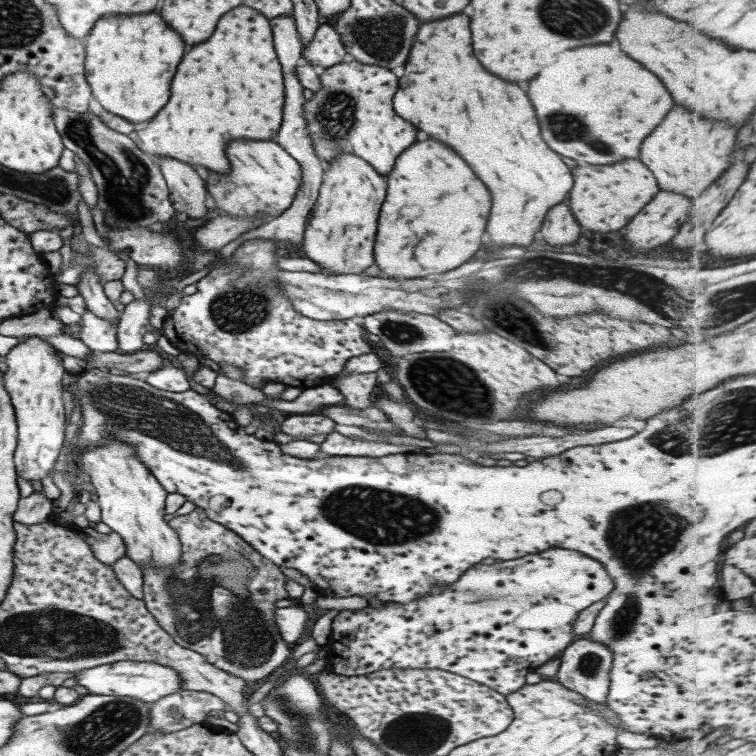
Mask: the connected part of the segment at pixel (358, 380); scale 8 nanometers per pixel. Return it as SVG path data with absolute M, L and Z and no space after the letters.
M375 372L348 375L338 373L331 379L332 386L344 396L343 404L346 407L363 410L371 407L369 393L373 390L373 386L377 384L375 377Z

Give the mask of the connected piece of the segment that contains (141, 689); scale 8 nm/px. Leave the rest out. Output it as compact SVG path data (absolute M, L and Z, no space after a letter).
M119 661L93 668L77 670L72 676L79 686L84 686L91 694L115 695L135 698L141 702L155 703L163 696L180 691L182 680L171 667L154 662Z

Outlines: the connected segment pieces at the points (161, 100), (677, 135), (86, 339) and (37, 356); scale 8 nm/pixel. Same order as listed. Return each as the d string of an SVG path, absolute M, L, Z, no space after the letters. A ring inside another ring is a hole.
M157 12L137 14L137 16L115 16L101 18L93 24L84 43L84 77L102 110L120 116L132 125L153 118L169 98L169 82L175 74L175 66L183 56L183 40L167 28Z
M673 106L663 122L651 130L639 146L639 160L651 170L661 190L671 190L683 196L701 196L705 188L709 188L731 166L735 142L737 130L727 122L711 122L701 114L693 116L689 110Z
M85 309L80 314L77 332L79 340L92 352L116 351L116 324L96 317L90 310Z
M23 337L9 350L2 359L5 366L2 373L4 389L10 396L15 420L16 420L16 447L14 448L13 462L16 474L24 478L29 483L45 478L47 473L53 468L57 453L61 448L64 439L65 414L63 413L63 379L61 376L65 372L62 360L57 358L55 348L40 337Z

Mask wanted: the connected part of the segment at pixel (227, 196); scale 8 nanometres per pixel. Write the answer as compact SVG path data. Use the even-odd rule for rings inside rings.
M235 140L227 144L229 172L225 176L207 172L207 192L215 206L231 218L247 218L257 228L277 218L293 200L302 181L299 163L277 142L267 140Z

